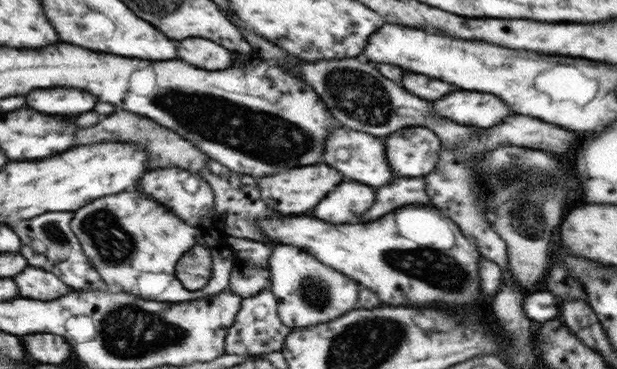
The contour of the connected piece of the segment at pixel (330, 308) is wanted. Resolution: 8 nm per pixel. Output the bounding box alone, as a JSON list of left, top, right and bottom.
[269,246,360,328]

